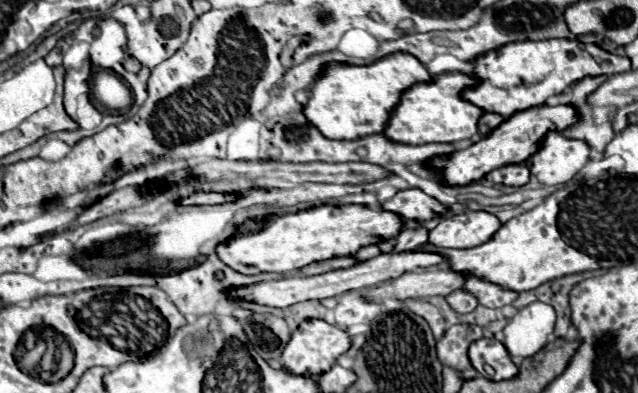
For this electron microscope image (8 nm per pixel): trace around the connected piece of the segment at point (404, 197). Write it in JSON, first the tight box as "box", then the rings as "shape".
{"box":[382,190,446,222],"shape":[[[400,190],[394,198],[386,200],[382,208],[400,214],[404,220],[418,220],[418,222],[426,222],[446,212],[444,204],[430,198],[422,190]]]}

